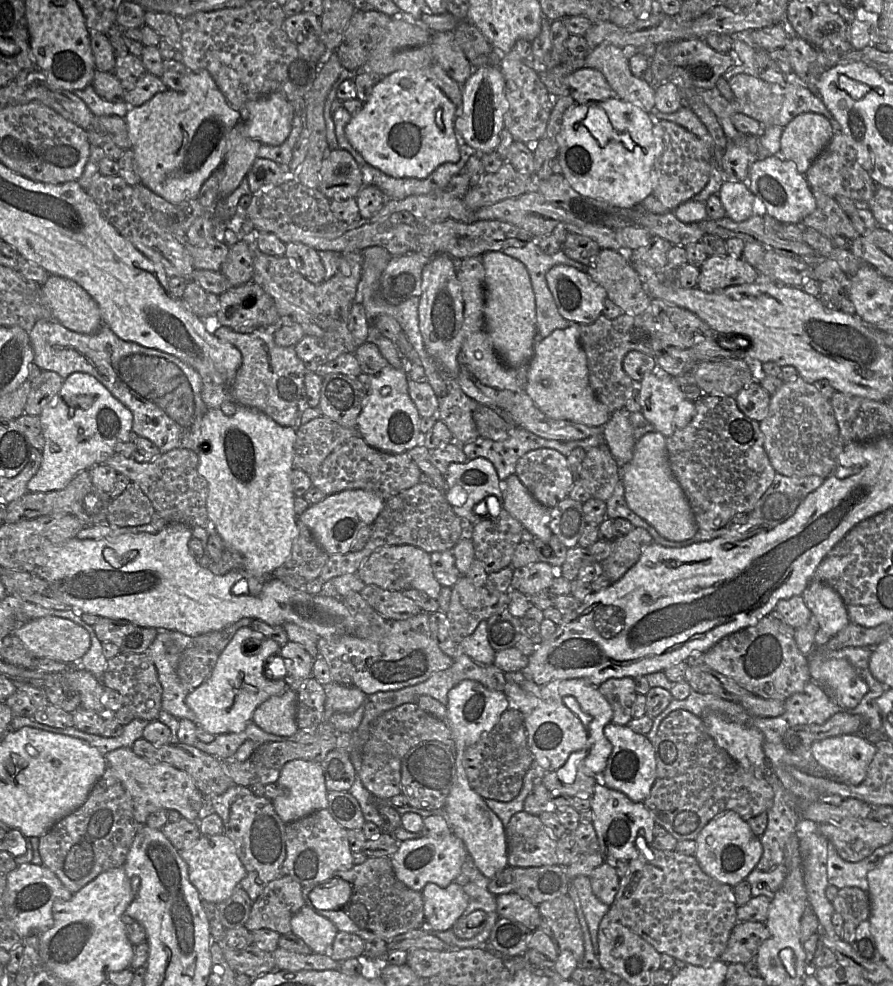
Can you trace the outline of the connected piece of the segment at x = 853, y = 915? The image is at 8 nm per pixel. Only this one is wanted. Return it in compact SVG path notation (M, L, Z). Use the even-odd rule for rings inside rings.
M845 887L838 890L831 901L836 913L845 921L859 924L868 920L871 911L871 900L868 892L857 887Z

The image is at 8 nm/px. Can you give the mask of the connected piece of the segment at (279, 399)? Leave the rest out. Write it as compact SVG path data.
M279 325L260 327L252 333L239 333L228 327L219 327L213 335L236 347L242 356L230 386L236 404L257 409L281 426L298 427L299 401L305 396L304 377L307 373L295 347L281 347L274 342L274 332Z

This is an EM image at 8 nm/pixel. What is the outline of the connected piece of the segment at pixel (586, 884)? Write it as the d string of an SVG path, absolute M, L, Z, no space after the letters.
M579 875L571 880L579 895L581 907L587 921L594 952L599 953L598 929L610 906L601 902L593 893L590 877Z

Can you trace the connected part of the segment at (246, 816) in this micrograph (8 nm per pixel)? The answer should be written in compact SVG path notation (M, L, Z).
M241 785L232 786L222 795L205 798L200 819L210 813L220 816L224 826L223 834L235 845L237 855L246 869L246 876L240 881L239 887L244 889L254 902L269 882L284 875L287 824L278 816L271 800L257 797L248 787Z

